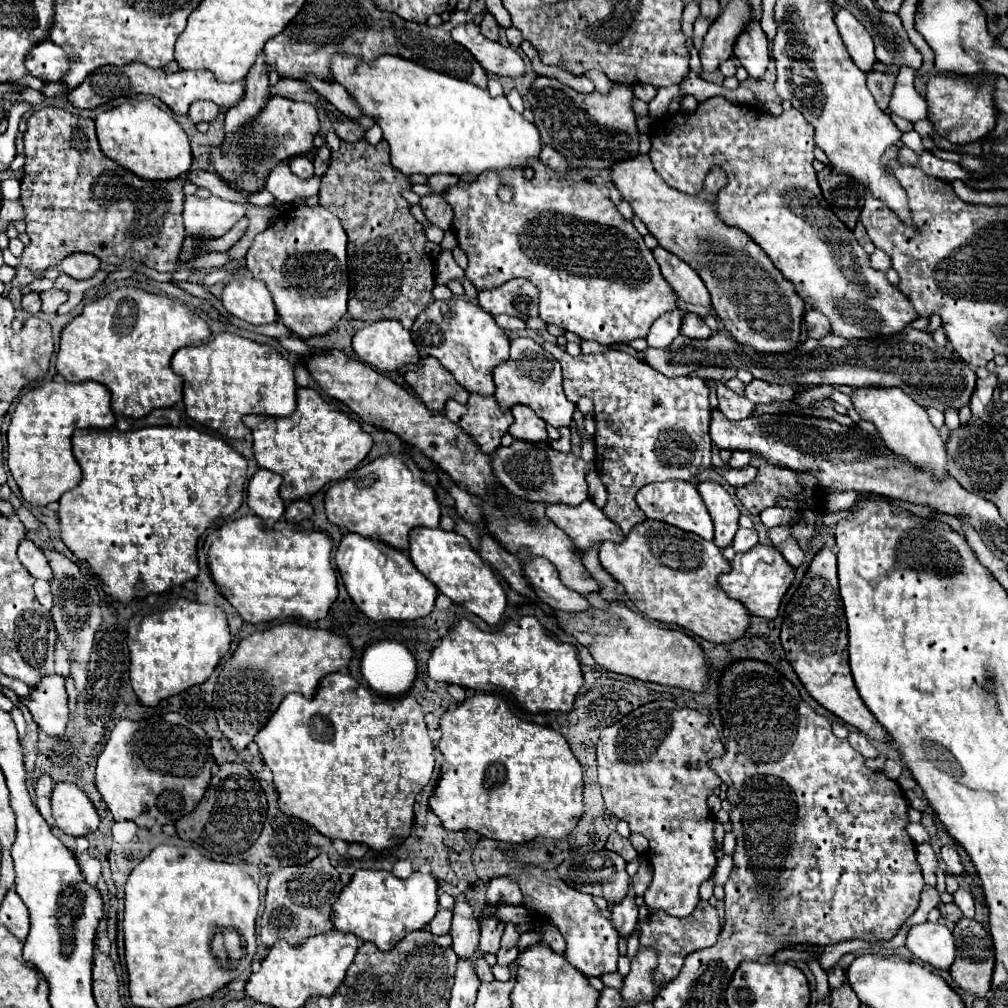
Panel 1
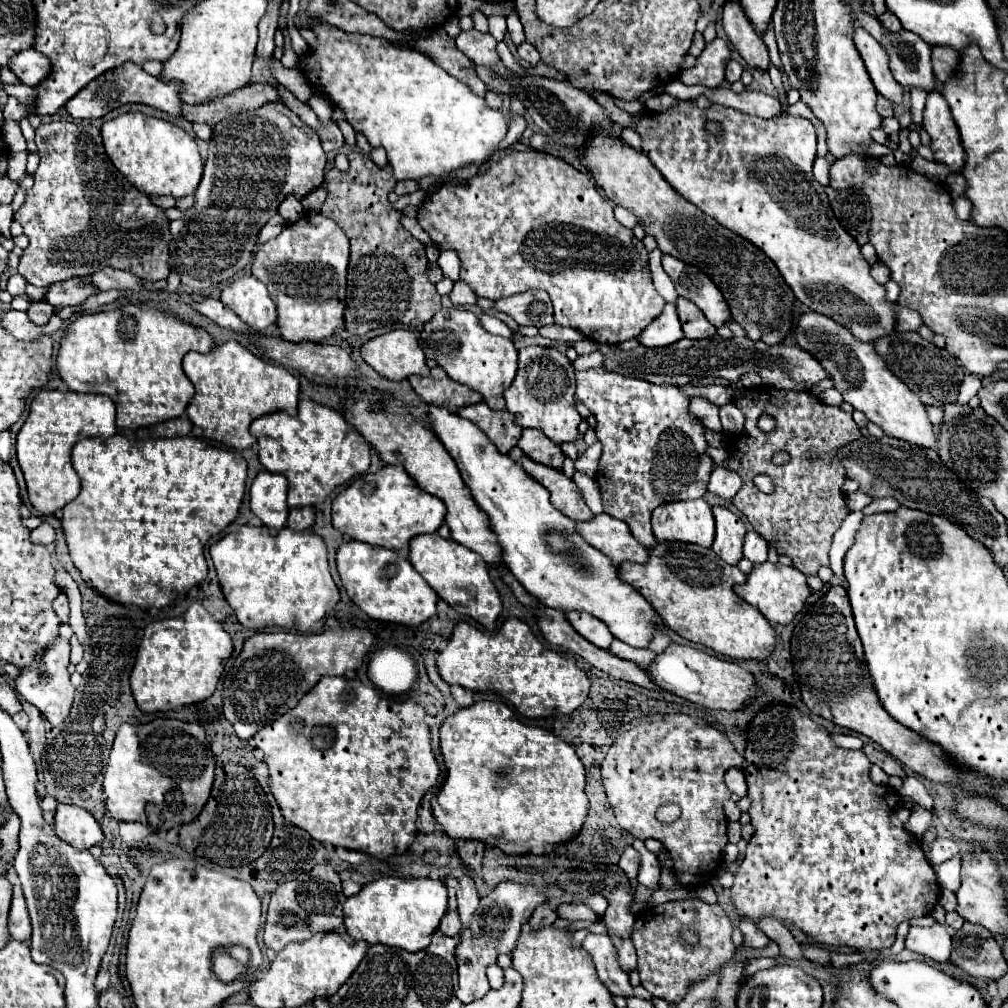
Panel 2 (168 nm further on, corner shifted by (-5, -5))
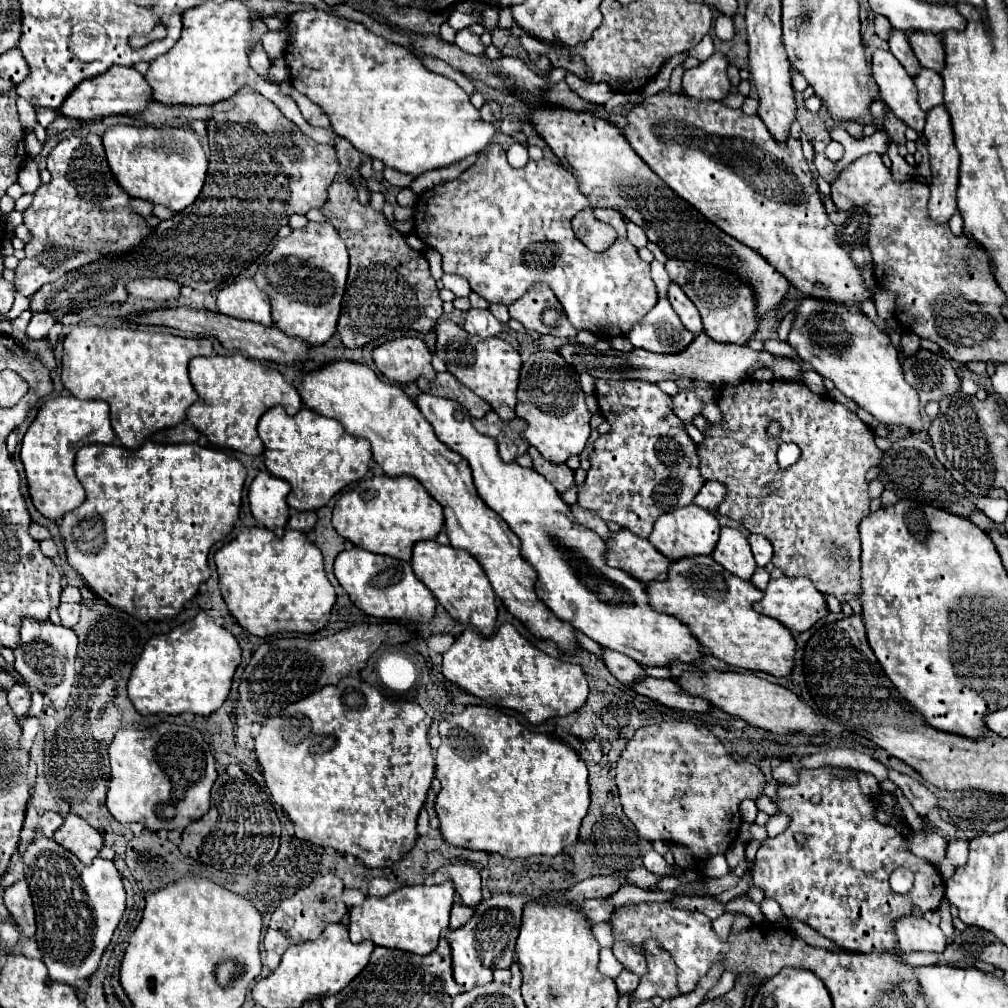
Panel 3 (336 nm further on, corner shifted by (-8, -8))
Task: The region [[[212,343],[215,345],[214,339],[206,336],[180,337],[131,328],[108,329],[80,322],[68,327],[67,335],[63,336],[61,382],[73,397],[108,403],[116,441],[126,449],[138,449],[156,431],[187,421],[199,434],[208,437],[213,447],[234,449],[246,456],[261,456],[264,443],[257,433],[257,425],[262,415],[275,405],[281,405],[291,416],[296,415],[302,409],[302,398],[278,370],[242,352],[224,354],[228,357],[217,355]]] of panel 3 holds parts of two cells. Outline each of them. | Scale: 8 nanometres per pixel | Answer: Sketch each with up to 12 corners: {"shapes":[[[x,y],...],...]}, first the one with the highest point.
{"shapes":[[[83,322],[61,382],[138,449],[187,420],[214,339]],[[242,352],[198,356],[187,422],[213,447],[261,456],[260,418],[300,394]]]}

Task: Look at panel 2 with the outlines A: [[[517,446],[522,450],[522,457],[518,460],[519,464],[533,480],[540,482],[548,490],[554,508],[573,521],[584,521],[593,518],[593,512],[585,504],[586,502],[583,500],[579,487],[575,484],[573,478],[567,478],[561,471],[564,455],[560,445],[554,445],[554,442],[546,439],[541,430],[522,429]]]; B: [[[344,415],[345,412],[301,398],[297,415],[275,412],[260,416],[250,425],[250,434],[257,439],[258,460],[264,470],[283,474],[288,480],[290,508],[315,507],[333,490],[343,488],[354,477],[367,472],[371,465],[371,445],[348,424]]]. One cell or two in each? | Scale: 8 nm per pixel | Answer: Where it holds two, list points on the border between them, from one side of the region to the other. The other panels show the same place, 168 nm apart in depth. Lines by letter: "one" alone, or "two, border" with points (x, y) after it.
A: two, border (522, 455), (528, 455), (534, 461), (560, 469)
B: one

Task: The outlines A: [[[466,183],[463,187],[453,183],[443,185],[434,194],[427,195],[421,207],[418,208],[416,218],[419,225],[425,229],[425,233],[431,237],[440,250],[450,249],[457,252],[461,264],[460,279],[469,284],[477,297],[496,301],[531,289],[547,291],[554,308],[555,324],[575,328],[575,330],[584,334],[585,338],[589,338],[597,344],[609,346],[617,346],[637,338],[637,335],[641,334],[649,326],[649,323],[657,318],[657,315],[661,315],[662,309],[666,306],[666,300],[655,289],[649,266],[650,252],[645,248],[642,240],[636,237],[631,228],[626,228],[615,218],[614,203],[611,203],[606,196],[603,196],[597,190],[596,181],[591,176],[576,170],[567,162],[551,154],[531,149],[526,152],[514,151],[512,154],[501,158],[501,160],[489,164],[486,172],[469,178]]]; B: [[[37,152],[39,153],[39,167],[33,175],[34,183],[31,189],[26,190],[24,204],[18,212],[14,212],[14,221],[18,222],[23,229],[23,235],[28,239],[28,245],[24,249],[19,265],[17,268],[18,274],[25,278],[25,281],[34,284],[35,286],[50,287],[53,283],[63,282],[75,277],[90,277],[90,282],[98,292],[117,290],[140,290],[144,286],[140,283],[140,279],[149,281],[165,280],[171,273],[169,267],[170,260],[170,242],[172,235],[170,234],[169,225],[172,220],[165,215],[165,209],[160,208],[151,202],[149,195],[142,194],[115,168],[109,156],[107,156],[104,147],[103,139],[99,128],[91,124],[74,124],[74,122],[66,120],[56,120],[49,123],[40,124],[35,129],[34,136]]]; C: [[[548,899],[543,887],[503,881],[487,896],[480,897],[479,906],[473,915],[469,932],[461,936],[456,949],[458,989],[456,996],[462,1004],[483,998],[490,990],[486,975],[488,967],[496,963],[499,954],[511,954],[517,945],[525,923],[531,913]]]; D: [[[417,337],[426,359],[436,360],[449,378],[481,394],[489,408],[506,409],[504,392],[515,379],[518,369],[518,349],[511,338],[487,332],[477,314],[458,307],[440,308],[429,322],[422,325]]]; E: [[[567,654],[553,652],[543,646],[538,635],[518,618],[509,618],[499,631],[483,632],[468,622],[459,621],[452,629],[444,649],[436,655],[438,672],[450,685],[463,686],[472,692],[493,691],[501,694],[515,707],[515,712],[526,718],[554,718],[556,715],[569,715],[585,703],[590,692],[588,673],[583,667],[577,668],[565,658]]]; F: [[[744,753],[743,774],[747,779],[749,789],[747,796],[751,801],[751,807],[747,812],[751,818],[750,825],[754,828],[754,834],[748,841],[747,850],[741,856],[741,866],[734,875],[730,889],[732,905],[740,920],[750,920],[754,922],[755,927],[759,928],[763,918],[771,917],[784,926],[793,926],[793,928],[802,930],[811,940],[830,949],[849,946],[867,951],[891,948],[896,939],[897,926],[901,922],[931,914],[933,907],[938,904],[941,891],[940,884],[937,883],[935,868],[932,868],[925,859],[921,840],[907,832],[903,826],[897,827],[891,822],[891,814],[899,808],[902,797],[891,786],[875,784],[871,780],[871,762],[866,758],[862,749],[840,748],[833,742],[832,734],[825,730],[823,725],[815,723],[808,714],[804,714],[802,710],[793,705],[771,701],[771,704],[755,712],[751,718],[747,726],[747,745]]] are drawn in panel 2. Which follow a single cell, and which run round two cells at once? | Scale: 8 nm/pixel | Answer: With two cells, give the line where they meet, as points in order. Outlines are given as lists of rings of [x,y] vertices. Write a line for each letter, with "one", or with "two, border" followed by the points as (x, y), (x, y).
A: one
B: two, border (88, 275), (110, 265), (130, 271), (140, 278)
C: one
D: one
E: one
F: one

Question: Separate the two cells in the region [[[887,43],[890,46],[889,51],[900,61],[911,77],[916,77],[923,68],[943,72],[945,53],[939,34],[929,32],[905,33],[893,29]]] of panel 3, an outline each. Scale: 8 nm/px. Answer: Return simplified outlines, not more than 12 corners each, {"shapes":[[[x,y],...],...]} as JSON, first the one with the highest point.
{"shapes":[[[893,29],[889,51],[911,77],[923,68],[905,32]],[[906,36],[922,68],[943,72],[941,36]]]}

